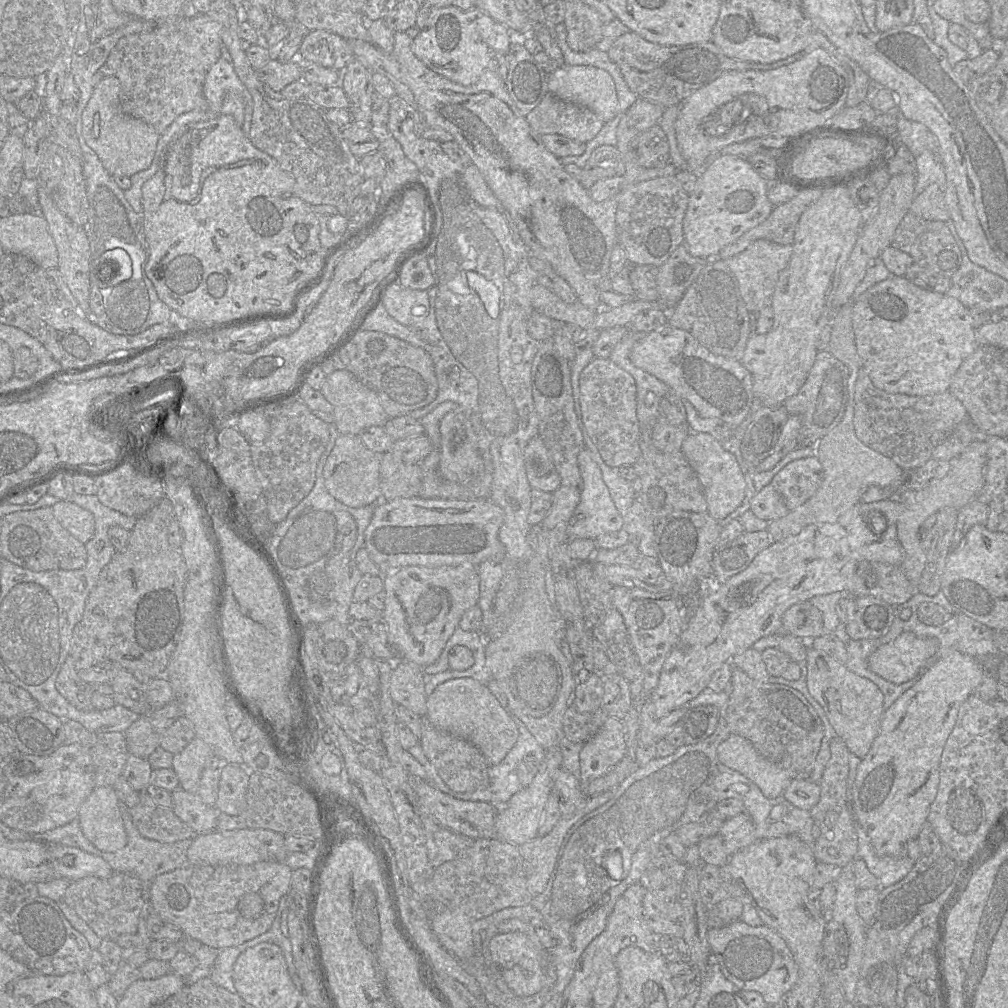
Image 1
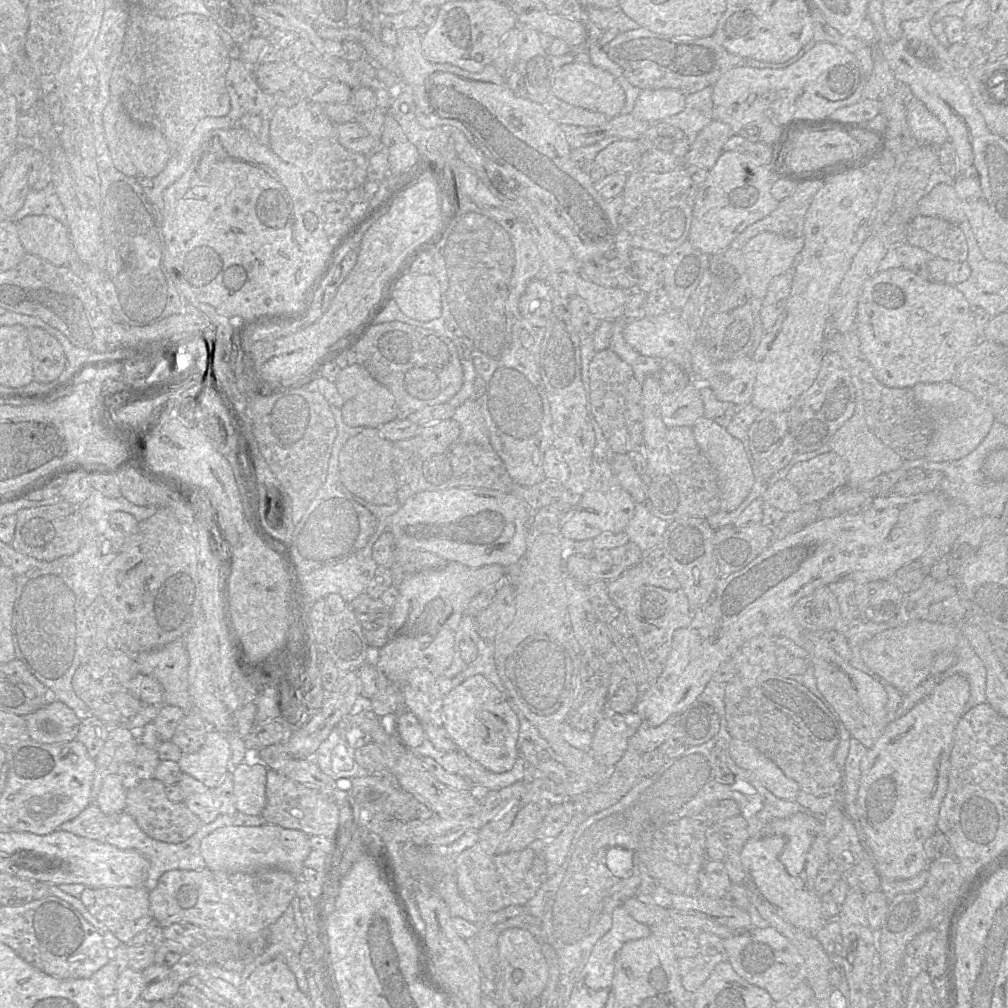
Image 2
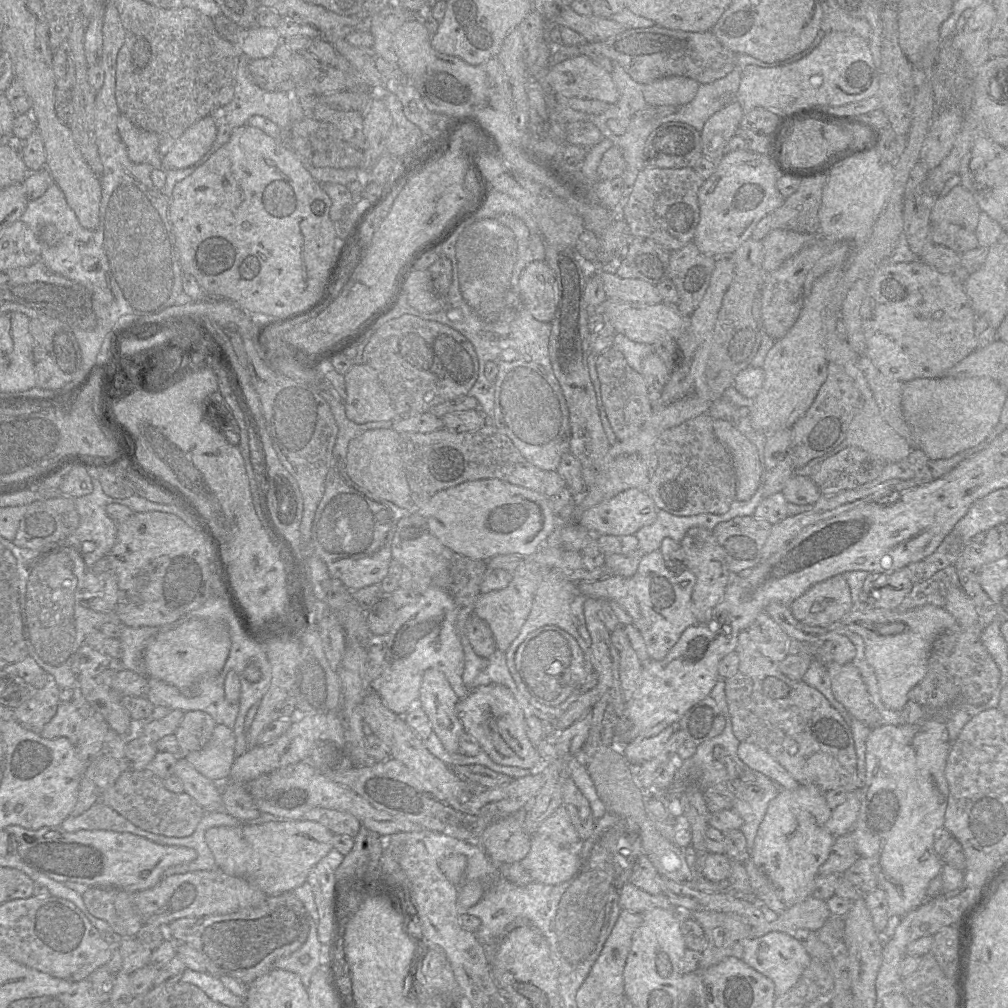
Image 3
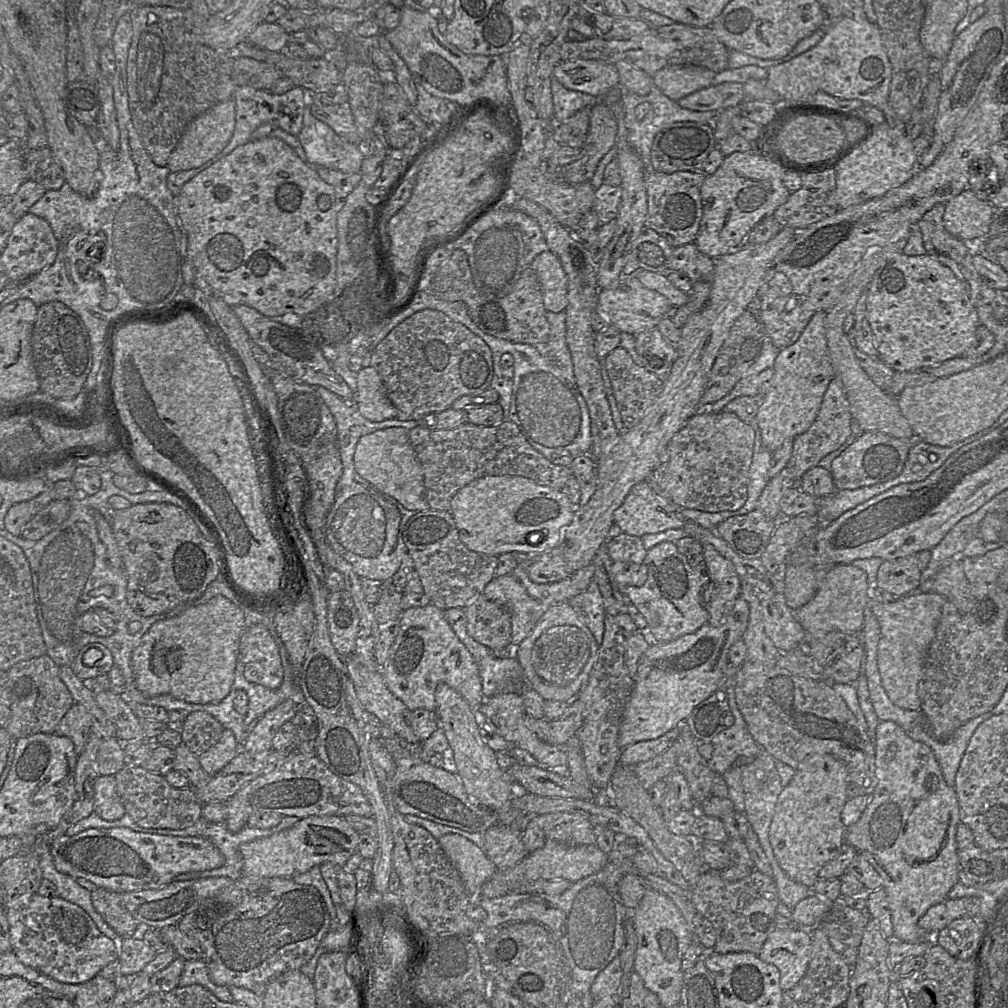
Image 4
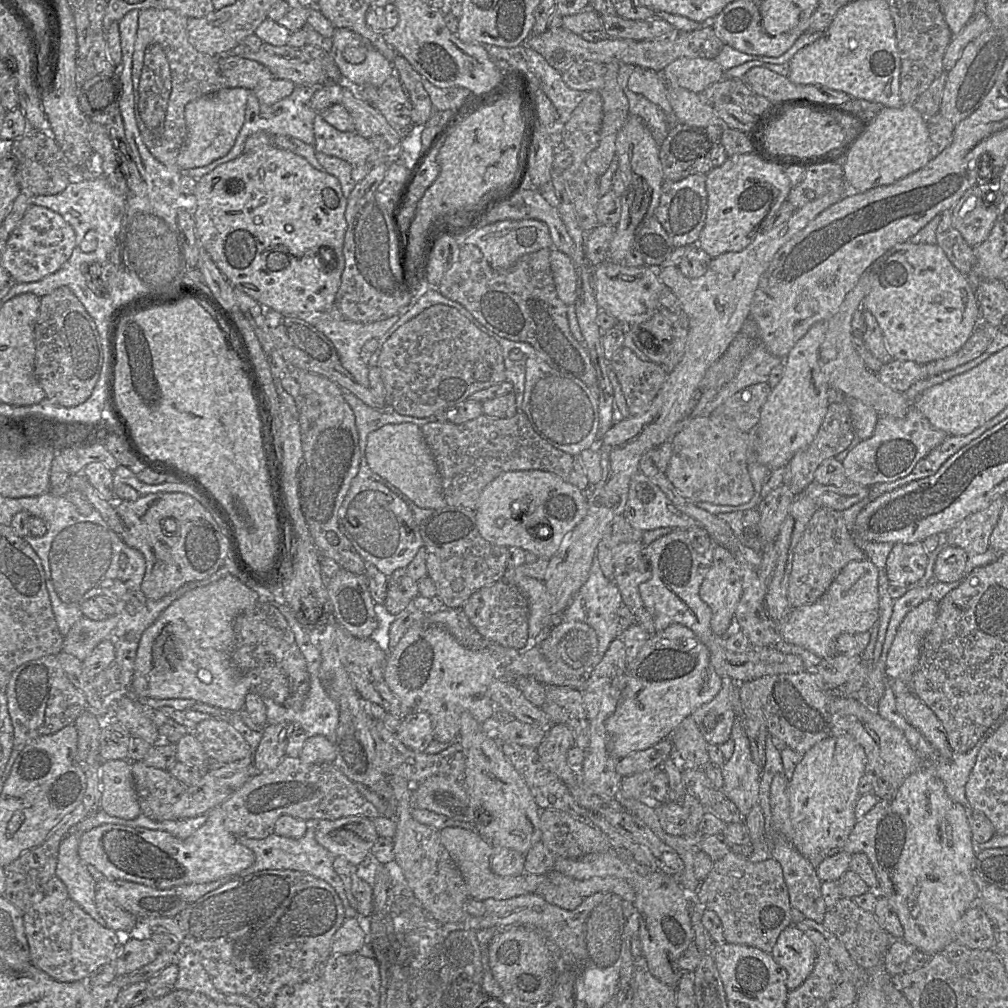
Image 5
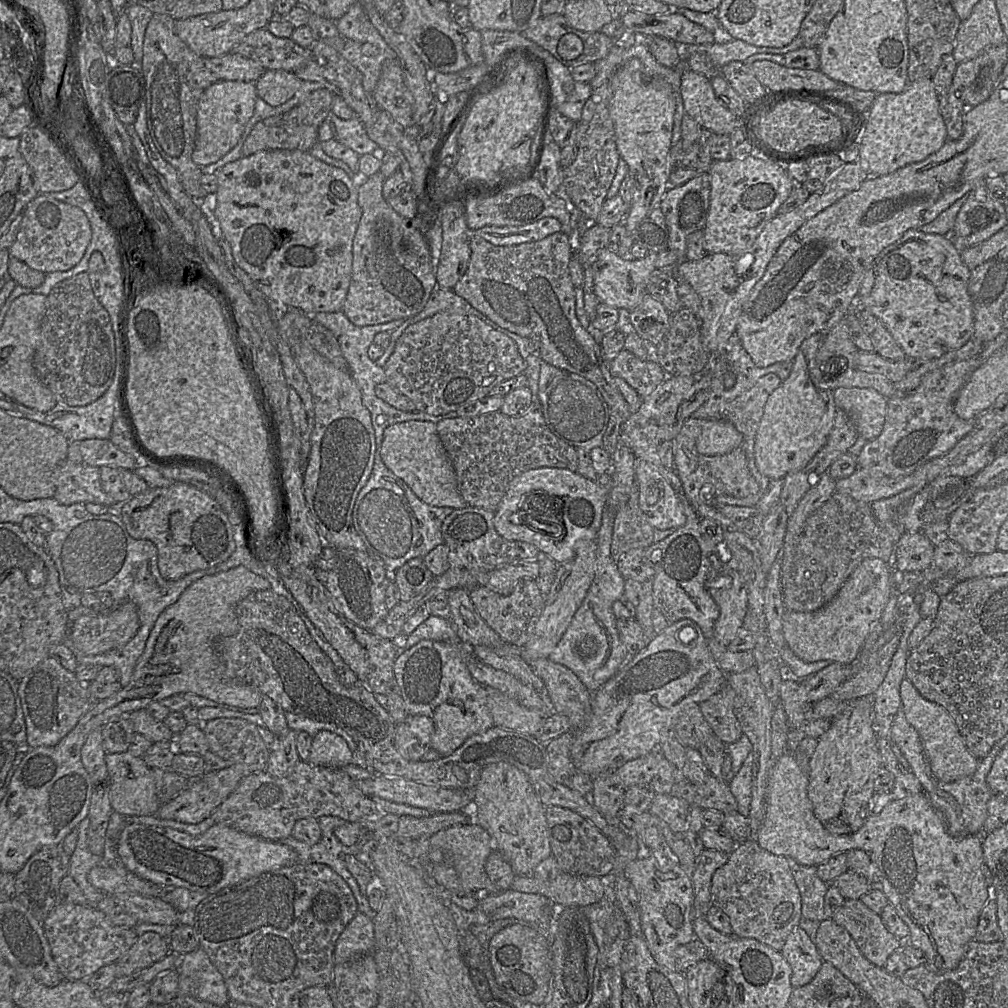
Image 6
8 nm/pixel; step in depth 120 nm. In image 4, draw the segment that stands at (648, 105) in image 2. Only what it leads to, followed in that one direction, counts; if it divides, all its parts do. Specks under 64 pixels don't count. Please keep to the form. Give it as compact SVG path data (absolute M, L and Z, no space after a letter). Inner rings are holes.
M669 65L657 71L653 82L668 98L678 101L698 90L712 85L716 73L695 65Z

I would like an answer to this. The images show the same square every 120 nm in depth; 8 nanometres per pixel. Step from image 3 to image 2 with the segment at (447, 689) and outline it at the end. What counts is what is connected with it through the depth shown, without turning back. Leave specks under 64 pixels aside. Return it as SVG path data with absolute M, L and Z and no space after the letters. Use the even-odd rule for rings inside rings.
M425 668L411 670L402 683L401 692L405 709L412 712L422 724L443 726L444 695L435 674Z

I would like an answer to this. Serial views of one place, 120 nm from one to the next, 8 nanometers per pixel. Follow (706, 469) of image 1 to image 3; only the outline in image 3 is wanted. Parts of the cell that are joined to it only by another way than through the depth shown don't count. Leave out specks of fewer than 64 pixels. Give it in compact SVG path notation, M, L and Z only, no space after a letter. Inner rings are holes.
M715 419L713 429L732 457L736 476L735 500L747 501L763 485L767 469L761 464L756 447L731 423Z

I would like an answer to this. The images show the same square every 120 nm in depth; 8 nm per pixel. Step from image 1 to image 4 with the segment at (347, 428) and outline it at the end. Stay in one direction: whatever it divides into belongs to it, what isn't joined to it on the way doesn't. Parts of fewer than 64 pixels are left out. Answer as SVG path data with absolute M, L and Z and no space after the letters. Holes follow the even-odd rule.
M364 367L357 372L353 403L360 414L372 422L397 418L397 410L387 397L383 381L373 367Z

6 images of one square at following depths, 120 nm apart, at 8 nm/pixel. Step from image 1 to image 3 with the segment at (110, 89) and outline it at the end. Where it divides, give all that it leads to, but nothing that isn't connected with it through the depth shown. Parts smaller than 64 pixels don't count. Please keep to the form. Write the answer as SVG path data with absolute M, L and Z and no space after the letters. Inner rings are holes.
M122 114L118 117L117 128L133 163L146 163L154 169L161 168L163 156L159 154L159 137L156 133L138 128Z

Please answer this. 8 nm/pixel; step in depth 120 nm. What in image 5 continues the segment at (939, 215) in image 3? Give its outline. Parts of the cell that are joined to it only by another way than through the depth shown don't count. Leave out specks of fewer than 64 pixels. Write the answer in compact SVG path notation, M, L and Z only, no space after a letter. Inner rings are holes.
M979 183L968 189L951 208L953 226L971 247L988 238L997 215L997 206L986 205L983 201Z

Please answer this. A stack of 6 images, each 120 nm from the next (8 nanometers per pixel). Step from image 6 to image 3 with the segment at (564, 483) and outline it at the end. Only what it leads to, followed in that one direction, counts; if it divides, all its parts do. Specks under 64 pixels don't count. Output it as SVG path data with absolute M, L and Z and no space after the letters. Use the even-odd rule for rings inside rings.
M496 478L467 481L439 491L422 507L415 510L426 519L430 532L444 546L477 560L489 560L504 554L532 556L546 545L550 535L560 526L560 518L552 511L550 498Z

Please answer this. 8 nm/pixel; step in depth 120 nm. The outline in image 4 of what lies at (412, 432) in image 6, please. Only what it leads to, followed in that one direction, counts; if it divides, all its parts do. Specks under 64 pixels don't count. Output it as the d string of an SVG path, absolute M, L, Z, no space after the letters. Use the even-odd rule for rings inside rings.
M402 427L380 429L362 436L355 449L356 472L381 492L392 496L406 509L416 512L430 509L426 500L424 475L409 440L409 431Z

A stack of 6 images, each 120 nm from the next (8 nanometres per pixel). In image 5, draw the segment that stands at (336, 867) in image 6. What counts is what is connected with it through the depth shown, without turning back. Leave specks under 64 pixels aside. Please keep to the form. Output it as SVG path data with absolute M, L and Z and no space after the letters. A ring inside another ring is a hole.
M318 819L307 820L307 831L301 838L293 839L272 833L266 838L247 838L245 836L236 836L237 840L244 846L251 849L255 854L254 863L241 871L238 877L244 877L263 870L296 870L311 874L317 878L320 878L330 884L338 896L340 897L345 916L357 918L359 914L354 909L347 898L344 883L340 876L335 872L333 868L333 862L336 858L330 851L320 845L315 839L315 828L318 824Z

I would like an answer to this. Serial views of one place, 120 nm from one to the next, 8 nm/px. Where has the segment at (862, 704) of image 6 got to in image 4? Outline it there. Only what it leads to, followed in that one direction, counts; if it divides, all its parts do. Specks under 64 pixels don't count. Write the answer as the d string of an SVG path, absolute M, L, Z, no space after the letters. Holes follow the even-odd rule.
M814 754L798 766L788 785L783 787L770 824L769 841L779 867L792 880L813 888L822 867L838 856L847 829L841 821L841 812L848 801L847 786L847 770L843 762L831 755Z

